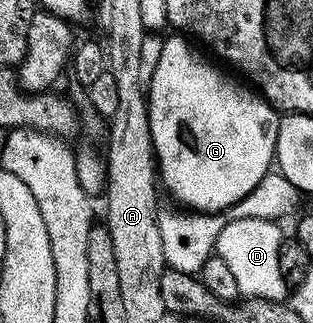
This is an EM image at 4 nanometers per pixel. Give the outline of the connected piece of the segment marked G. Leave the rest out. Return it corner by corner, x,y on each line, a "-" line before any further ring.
167,36
162,42
160,63
156,63
148,86
156,169
164,189
166,184
167,191
175,198
170,197
179,206
199,213
220,213
248,196
266,173
271,172
280,113
265,97
256,95
253,88
237,85
232,78
218,73
217,67
209,65
185,36
170,36
174,37

